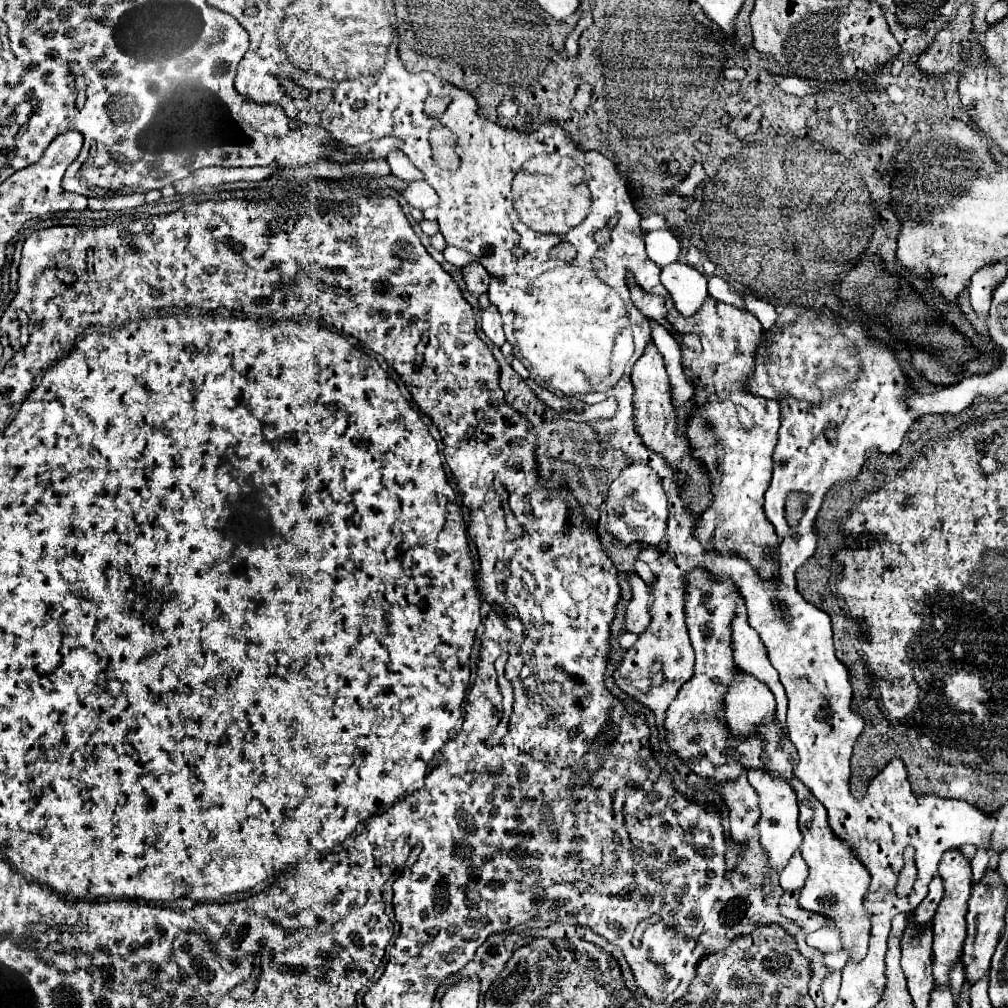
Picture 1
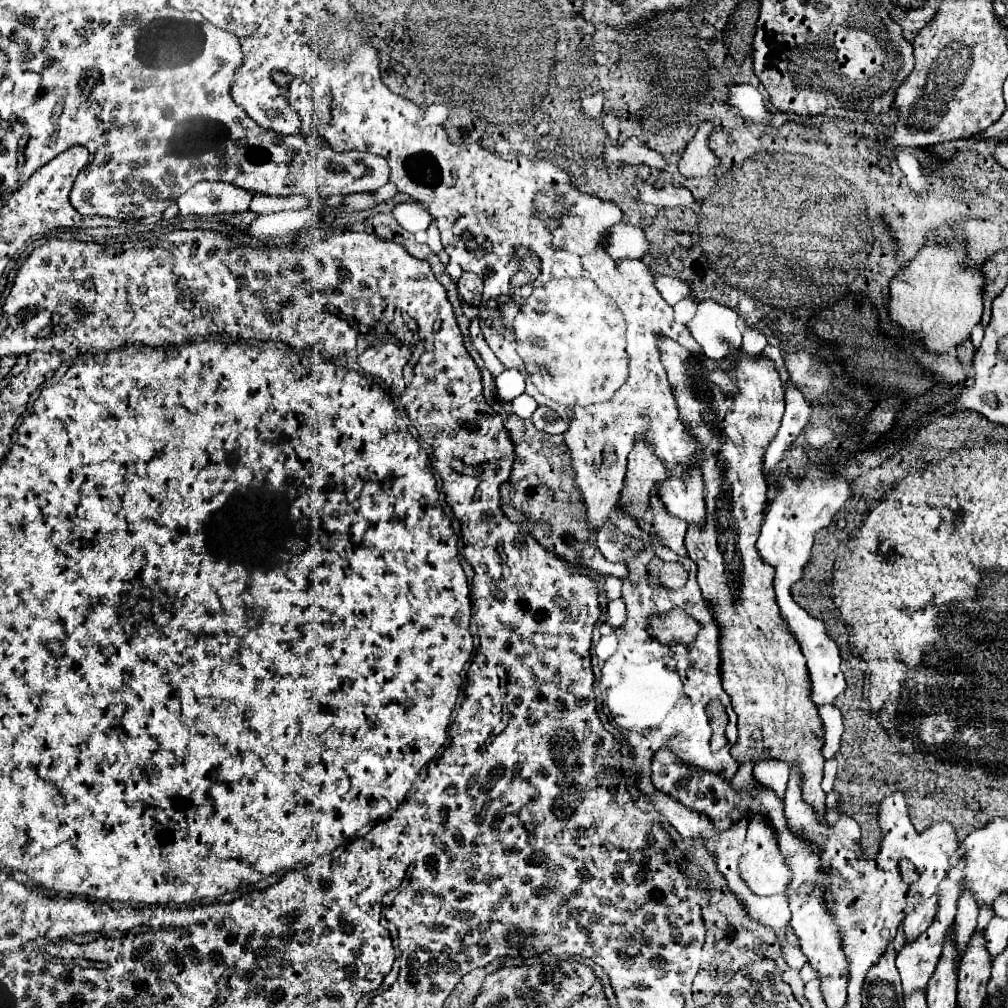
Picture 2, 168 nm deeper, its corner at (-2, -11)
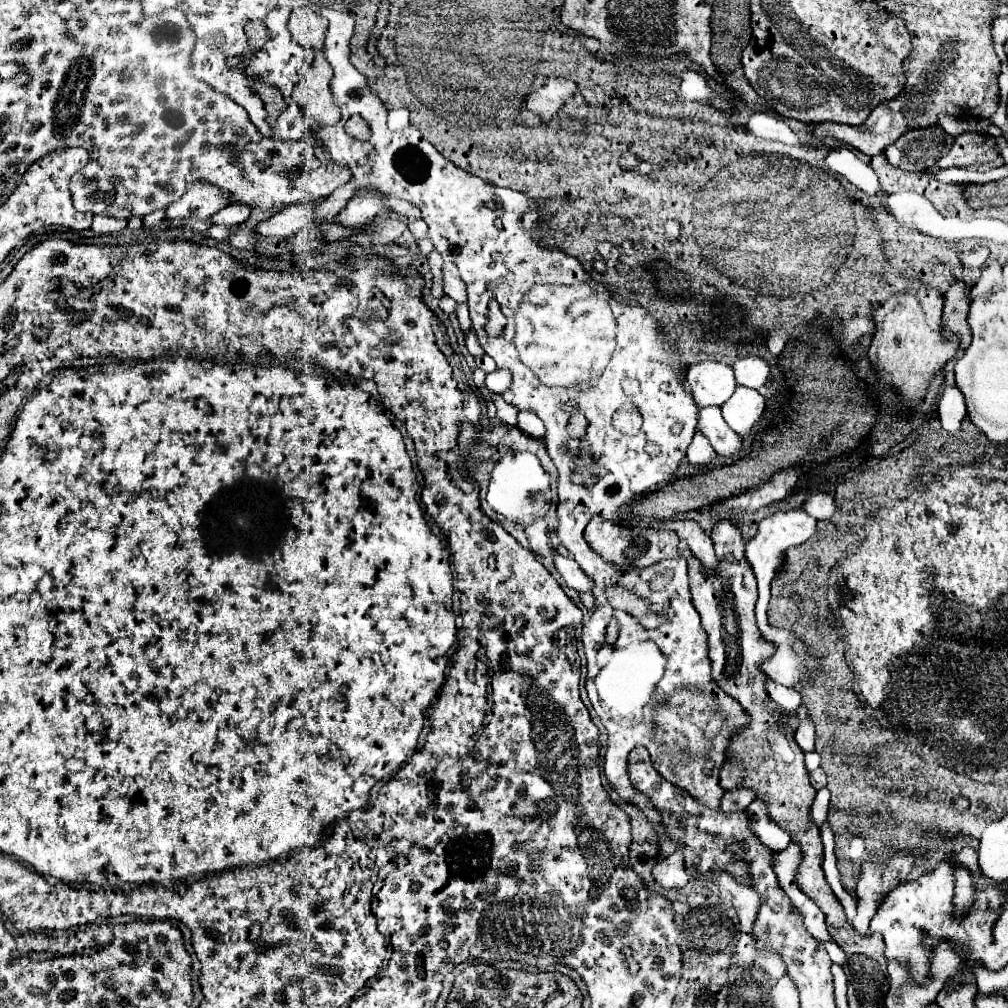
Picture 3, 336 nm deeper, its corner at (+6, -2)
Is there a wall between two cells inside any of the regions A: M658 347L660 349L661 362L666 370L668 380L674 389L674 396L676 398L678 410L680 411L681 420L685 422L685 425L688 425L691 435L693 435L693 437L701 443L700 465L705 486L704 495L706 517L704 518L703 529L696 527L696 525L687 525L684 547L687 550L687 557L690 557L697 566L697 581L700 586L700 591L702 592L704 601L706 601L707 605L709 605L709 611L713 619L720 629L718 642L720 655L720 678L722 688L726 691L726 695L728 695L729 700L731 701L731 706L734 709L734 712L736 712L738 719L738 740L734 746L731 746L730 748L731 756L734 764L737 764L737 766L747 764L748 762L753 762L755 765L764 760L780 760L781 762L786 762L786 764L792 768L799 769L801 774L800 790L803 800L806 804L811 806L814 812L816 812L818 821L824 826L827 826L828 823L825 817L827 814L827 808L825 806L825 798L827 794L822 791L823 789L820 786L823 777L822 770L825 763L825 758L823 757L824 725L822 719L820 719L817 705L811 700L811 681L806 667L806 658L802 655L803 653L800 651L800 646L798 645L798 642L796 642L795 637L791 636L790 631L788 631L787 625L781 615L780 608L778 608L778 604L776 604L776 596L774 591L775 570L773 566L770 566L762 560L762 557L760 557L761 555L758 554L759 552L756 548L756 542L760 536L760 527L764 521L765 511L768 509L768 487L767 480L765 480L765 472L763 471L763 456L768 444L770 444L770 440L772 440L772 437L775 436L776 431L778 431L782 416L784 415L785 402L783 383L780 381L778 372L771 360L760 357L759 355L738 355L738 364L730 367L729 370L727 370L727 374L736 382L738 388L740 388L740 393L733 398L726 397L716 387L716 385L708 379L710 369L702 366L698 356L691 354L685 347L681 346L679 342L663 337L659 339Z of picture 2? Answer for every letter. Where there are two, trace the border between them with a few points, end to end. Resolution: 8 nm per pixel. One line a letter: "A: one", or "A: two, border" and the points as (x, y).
A: one

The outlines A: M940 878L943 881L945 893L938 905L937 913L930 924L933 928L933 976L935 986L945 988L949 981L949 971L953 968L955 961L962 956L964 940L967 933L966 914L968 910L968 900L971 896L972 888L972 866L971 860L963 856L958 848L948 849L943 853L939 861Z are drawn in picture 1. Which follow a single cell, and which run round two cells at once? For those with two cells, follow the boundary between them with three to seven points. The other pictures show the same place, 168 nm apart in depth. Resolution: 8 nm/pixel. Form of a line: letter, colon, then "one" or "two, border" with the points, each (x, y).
A: one

